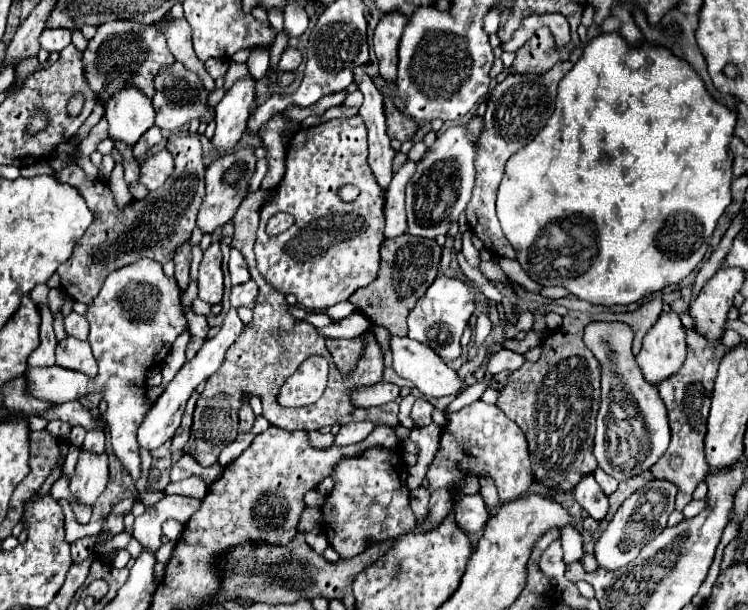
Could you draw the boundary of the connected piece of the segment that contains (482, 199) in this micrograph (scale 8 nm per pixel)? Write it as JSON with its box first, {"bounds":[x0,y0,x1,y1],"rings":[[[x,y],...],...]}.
{"bounds":[466,61,572,259],"rings":[[[560,61],[556,63],[550,71],[544,75],[508,75],[502,83],[498,83],[490,97],[488,97],[488,107],[484,113],[484,131],[478,137],[478,153],[476,153],[476,183],[472,189],[470,205],[466,207],[470,231],[478,235],[478,239],[484,243],[484,247],[498,257],[510,257],[514,259],[516,251],[512,245],[506,241],[500,221],[496,217],[496,191],[504,175],[504,165],[506,161],[520,151],[524,145],[528,145],[540,129],[546,125],[548,117],[554,111],[556,103],[556,89],[560,79],[572,69],[570,61]]]}

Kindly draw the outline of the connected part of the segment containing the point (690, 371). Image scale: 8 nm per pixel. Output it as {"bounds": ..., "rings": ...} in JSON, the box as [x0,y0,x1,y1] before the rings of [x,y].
{"bounds":[650,329,726,511],"rings":[[[692,329],[688,331],[690,337],[686,337],[688,343],[688,357],[684,367],[678,375],[662,381],[658,385],[660,397],[666,403],[668,417],[670,417],[670,429],[672,429],[672,441],[666,453],[656,461],[656,465],[650,469],[656,479],[668,479],[676,483],[678,495],[676,495],[676,509],[682,511],[686,503],[692,501],[692,493],[696,485],[704,479],[704,475],[710,471],[706,459],[704,459],[704,435],[706,435],[706,419],[710,409],[710,397],[714,389],[714,379],[718,365],[722,357],[726,355],[726,349],[722,343],[710,345],[704,337],[696,335]]]}

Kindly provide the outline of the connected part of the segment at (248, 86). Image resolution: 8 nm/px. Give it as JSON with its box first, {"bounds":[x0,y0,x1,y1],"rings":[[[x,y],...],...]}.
{"bounds":[212,77,254,153],"rings":[[[244,77],[236,81],[224,99],[216,105],[216,133],[212,145],[220,153],[230,153],[242,139],[250,107],[254,103],[254,79]]]}

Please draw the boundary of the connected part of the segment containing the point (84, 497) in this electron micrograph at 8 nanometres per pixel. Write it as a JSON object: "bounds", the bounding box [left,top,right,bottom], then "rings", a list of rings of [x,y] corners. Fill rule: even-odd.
{"bounds":[70,451,108,505],"rings":[[[80,451],[74,475],[70,479],[70,491],[84,505],[92,505],[108,483],[108,455]]]}

